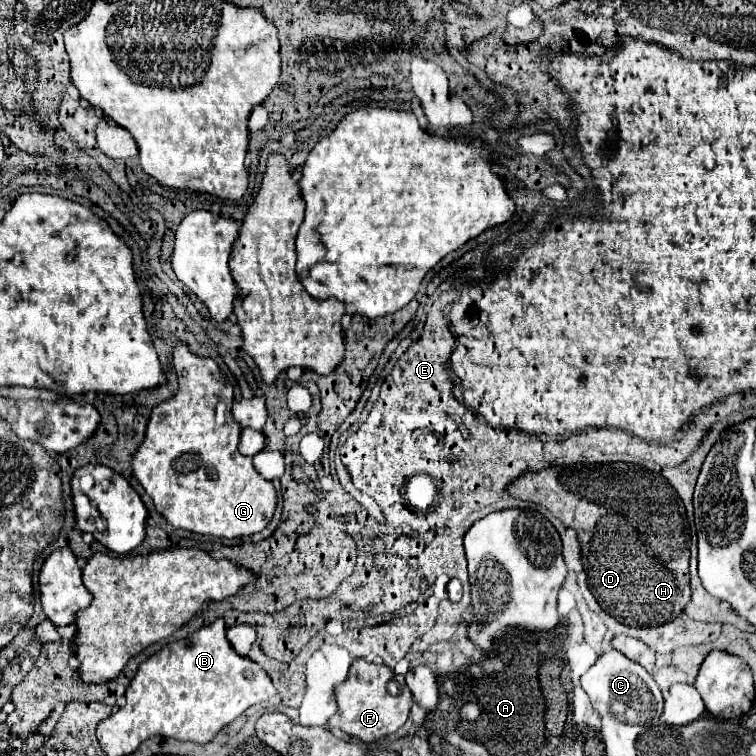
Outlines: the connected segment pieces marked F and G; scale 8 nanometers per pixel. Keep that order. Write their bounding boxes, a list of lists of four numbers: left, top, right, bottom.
[[328,659,412,743],[132,341,278,539]]

